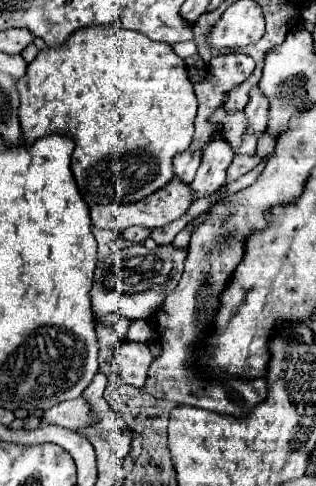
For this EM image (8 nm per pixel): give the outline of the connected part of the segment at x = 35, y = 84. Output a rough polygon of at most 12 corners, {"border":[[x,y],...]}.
{"border":[[90,26],[18,80],[24,142],[74,136],[94,204],[174,178],[194,134],[166,42]]}

